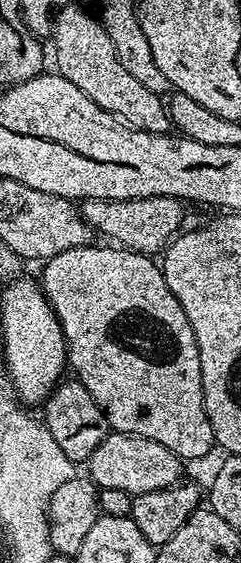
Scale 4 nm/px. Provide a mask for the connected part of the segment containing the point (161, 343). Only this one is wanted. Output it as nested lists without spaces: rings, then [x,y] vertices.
[[[98,244],[60,251],[60,255],[49,257],[41,266],[42,293],[58,316],[73,376],[88,387],[88,395],[96,399],[113,432],[152,439],[152,443],[168,447],[168,451],[187,462],[208,456],[216,442],[204,407],[200,351],[192,323],[188,323],[188,315],[184,315],[184,307],[180,307],[176,295],[172,295],[159,262],[153,256]]]

